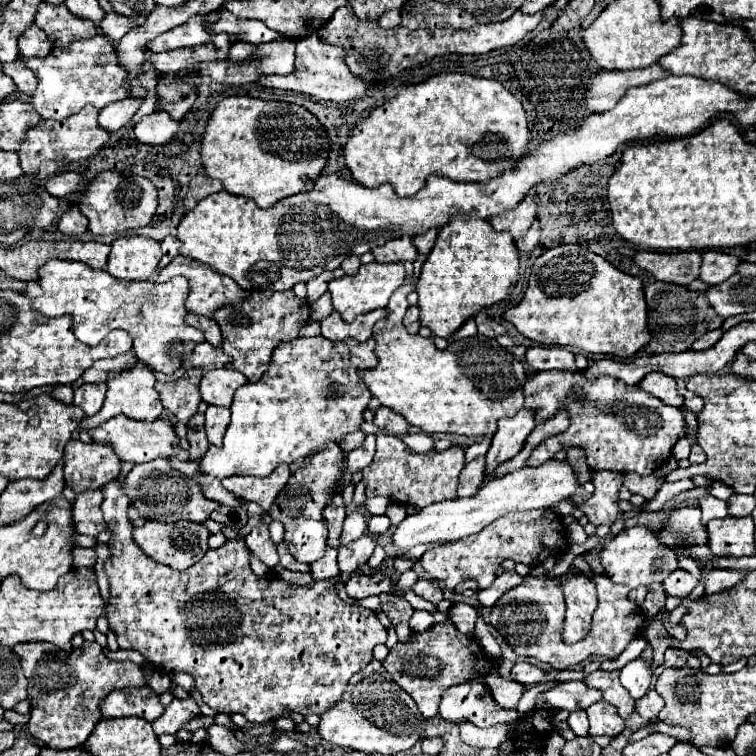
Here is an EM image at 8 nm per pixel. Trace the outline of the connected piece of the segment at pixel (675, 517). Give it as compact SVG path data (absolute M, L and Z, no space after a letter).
M677 505L673 515L667 519L667 527L657 533L659 541L671 549L685 549L691 545L705 545L707 531L701 525L701 511L695 505Z

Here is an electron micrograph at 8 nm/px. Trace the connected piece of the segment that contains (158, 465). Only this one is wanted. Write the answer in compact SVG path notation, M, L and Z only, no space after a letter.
M155 459L149 463L135 465L129 471L123 487L125 487L125 493L129 495L131 503L137 507L139 515L143 515L145 519L161 521L161 523L173 523L179 519L203 523L205 519L209 519L211 511L215 511L219 507L219 503L207 499L191 479L187 479L187 477L183 477L183 473L175 471L167 463L167 459Z

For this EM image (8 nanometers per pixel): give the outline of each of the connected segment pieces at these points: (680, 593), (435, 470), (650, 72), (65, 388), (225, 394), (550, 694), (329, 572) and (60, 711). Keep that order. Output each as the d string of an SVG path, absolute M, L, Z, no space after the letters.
M675 569L671 577L663 581L667 595L673 595L673 597L689 597L689 593L695 589L695 583L697 579L685 569Z
M379 433L377 435L377 451L371 461L361 473L365 483L365 495L381 495L387 499L395 499L403 505L417 505L427 507L431 503L439 503L445 499L455 499L457 493L457 477L465 467L463 461L463 447L451 447L445 451L429 451L429 453L415 453L411 451L401 437Z
M657 63L647 69L633 69L633 71L623 71L623 73L603 71L589 81L587 93L585 93L585 105L587 109L595 113L609 111L611 107L619 103L619 99L623 97L623 93L627 93L627 89L641 87L641 85L647 85L651 81L659 81L665 77L669 77L667 69L663 69Z
M55 385L49 395L61 403L73 403L73 389L69 385Z
M217 369L203 375L199 383L199 391L205 403L229 407L233 401L235 389L243 383L247 383L247 377L243 373L233 369Z
M565 681L561 687L549 689L537 697L537 709L549 707L549 709L587 709L589 705L603 699L603 693L599 689L591 689L583 681Z
M327 547L327 553L323 559L315 561L311 565L311 575L313 579L329 579L333 575L339 575L339 567L337 567L337 549Z
M23 643L15 645L13 653L19 657L23 673L29 681L29 701L31 701L31 719L27 723L29 733L41 743L51 749L75 749L85 743L101 713L97 709L99 701L115 691L127 687L141 687L145 685L143 671L139 665L131 661L109 661L101 647L95 645L95 663L93 669L89 665L81 665L73 661L71 655L53 657L53 645L41 643Z

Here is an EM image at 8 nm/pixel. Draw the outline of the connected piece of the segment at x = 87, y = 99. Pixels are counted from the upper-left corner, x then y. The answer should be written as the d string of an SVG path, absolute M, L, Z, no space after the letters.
M95 35L87 41L75 41L67 47L51 49L43 61L27 61L27 67L31 67L39 79L37 91L31 97L31 105L43 119L65 119L73 113L79 113L87 103L103 109L107 103L127 97L123 91L125 71L117 67L113 41L105 35Z

